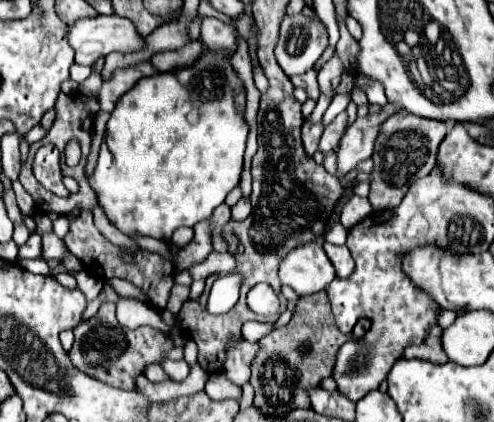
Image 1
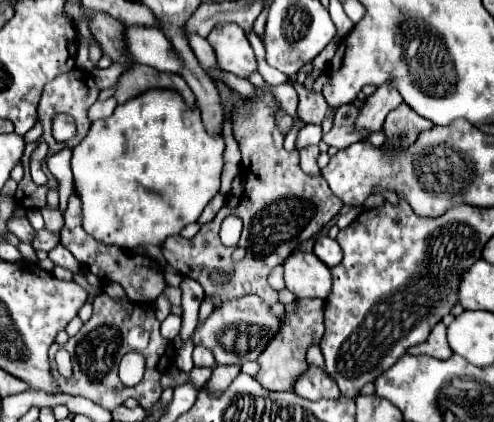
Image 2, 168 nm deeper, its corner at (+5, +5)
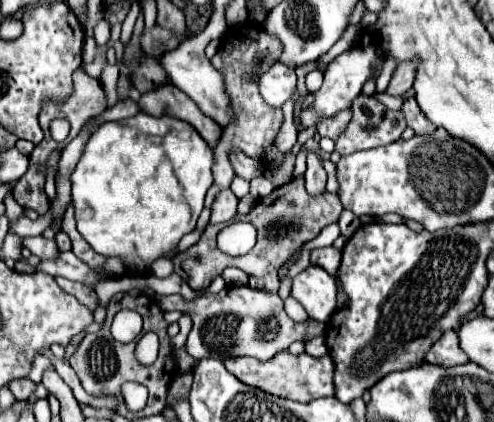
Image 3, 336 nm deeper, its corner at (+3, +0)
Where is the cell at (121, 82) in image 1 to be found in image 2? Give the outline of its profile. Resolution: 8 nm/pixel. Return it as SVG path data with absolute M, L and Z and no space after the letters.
M134 64L130 70L126 70L118 84L116 84L116 92L114 98L118 100L118 104L124 104L126 100L150 90L150 88L170 88L176 90L192 108L198 108L194 94L190 92L188 84L184 82L182 76L176 74L168 74L168 72L158 72L156 68L144 66L144 64Z

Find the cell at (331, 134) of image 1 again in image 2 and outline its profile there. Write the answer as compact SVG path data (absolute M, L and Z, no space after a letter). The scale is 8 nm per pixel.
M344 104L336 108L334 116L334 126L328 134L324 134L324 142L334 148L346 148L348 144L360 142L360 134L356 134L356 114L360 114L360 108L356 104Z

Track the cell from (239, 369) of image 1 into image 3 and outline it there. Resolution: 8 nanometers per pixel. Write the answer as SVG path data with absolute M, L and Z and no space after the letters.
M226 285L218 295L202 295L192 301L186 301L182 295L166 295L158 297L162 311L188 313L192 317L192 333L186 339L184 349L196 361L200 359L234 359L234 357L256 357L260 361L272 359L276 353L288 349L294 341L310 341L324 333L324 323L318 321L292 321L286 311L284 303L278 295L254 291L250 287L232 287Z

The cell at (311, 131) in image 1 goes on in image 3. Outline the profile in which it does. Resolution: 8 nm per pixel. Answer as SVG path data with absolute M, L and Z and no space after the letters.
M308 153L308 169L306 169L306 191L310 195L322 193L326 187L326 171L322 167L322 159L316 153Z

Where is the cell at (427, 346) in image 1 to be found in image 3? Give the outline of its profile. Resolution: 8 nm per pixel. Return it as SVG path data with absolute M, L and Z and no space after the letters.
M446 331L428 351L428 355L424 357L426 363L434 363L434 365L442 365L442 367L454 367L454 365L462 365L468 361L468 357L464 355L464 351L458 347L458 335L456 331Z

